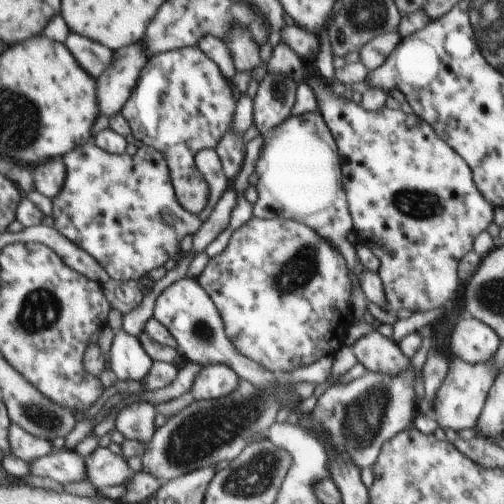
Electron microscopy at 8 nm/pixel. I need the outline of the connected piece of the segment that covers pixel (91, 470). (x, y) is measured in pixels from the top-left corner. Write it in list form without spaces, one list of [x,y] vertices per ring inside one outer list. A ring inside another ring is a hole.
[[[98,447],[90,456],[83,459],[88,482],[96,489],[126,484],[135,473],[122,453],[113,453],[108,447]]]

